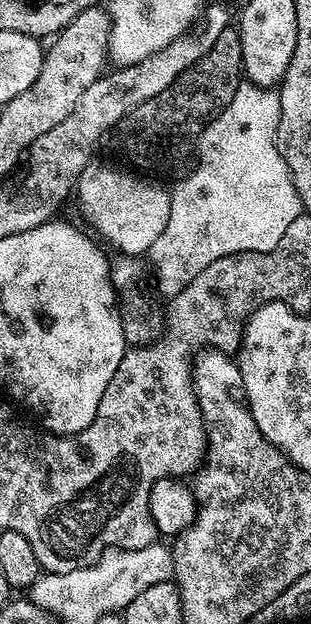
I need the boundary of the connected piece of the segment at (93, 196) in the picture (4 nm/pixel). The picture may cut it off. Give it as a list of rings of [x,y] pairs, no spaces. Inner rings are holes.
[[[97,166],[85,167],[77,179],[75,199],[81,202],[82,213],[111,246],[121,250],[118,252],[122,256],[144,256],[163,233],[167,217],[171,217],[170,188],[129,169],[116,171],[113,167]]]

